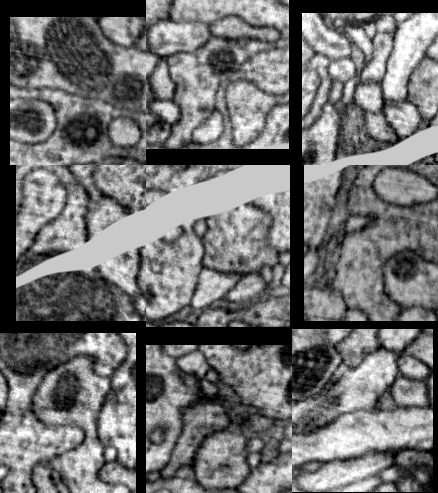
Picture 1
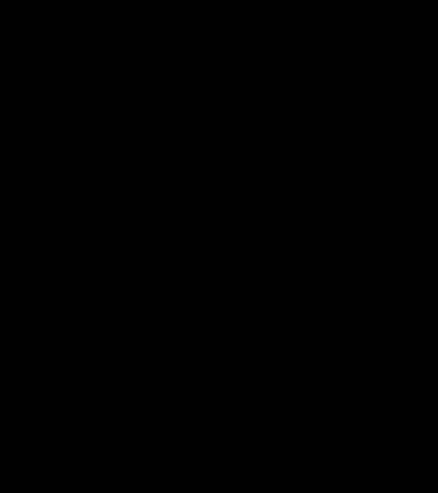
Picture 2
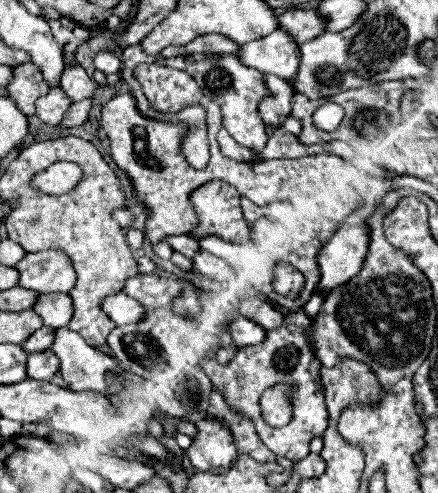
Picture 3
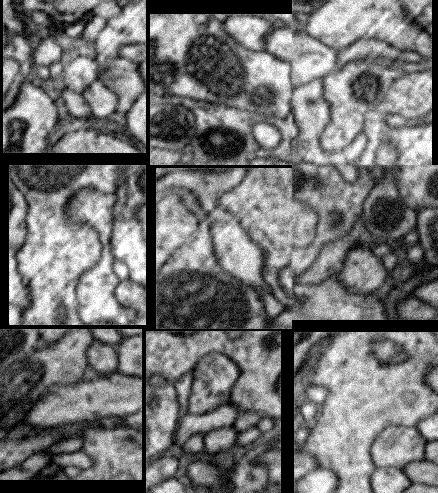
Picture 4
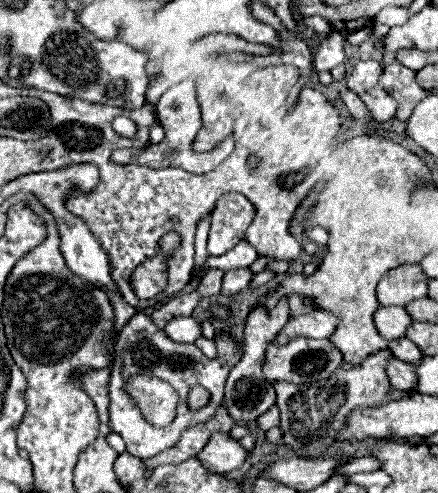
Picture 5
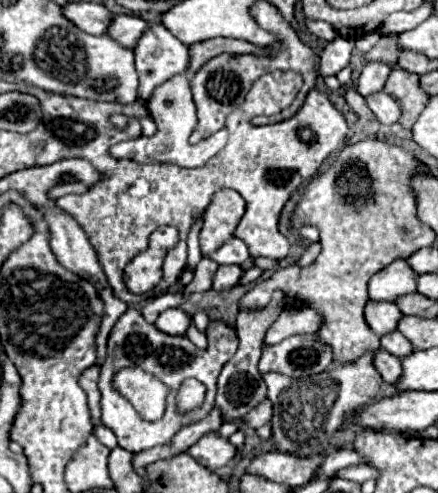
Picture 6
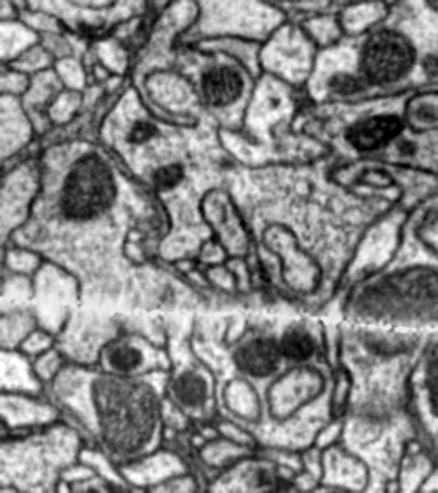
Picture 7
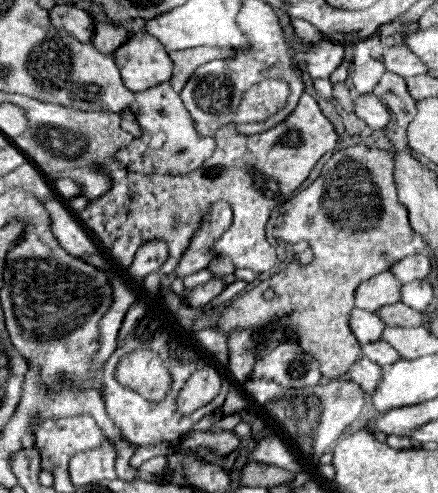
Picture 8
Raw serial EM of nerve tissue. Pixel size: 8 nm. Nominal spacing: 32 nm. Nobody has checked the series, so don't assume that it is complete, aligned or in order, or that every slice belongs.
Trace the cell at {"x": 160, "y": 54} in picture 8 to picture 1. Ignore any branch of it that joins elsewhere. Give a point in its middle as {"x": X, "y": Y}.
{"x": 166, "y": 38}

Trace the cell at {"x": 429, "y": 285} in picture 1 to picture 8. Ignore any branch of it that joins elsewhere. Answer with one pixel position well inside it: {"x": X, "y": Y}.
{"x": 384, "y": 289}

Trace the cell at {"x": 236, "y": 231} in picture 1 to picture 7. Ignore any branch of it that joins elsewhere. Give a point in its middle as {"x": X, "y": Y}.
{"x": 217, "y": 209}

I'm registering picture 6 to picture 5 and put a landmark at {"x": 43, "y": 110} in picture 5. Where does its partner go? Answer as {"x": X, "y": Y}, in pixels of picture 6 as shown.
{"x": 36, "y": 105}

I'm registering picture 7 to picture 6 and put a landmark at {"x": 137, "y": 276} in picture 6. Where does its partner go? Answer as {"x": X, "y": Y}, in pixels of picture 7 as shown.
{"x": 307, "y": 276}

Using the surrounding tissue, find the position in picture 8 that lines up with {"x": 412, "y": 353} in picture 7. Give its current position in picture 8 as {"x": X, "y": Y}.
{"x": 26, "y": 346}

